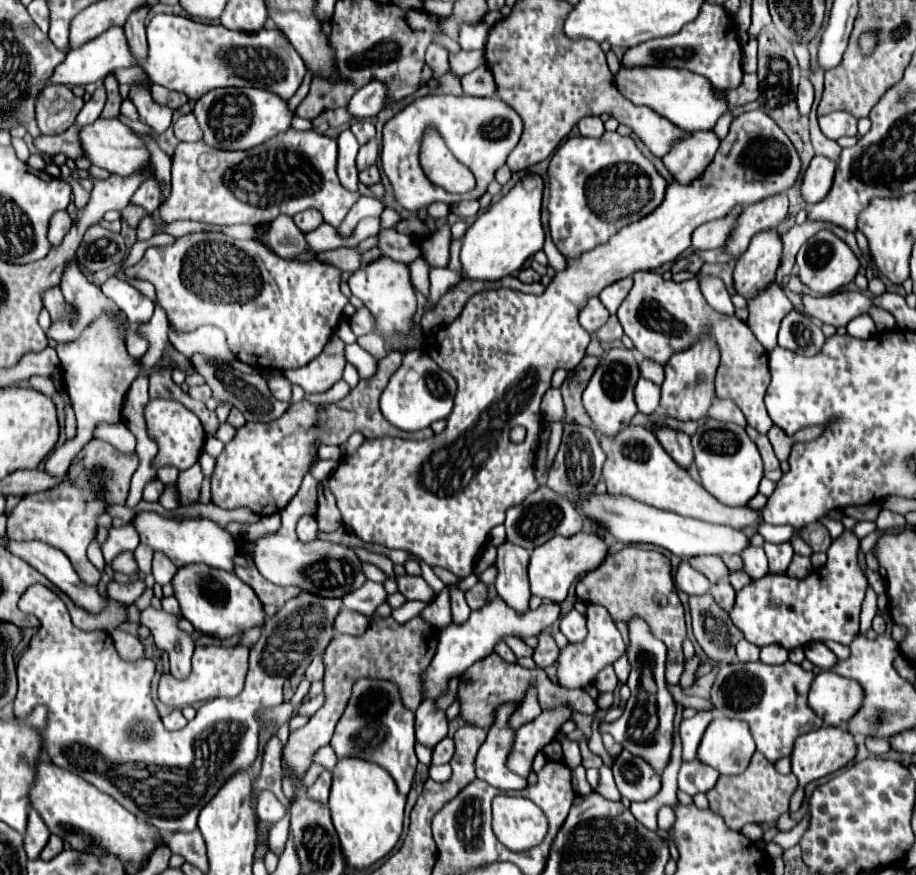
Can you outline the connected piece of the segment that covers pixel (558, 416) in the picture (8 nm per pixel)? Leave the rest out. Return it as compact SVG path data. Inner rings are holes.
M549 389L545 393L545 397L541 401L541 413L543 419L549 423L553 421L561 421L565 415L565 407L563 407L563 397L559 389Z

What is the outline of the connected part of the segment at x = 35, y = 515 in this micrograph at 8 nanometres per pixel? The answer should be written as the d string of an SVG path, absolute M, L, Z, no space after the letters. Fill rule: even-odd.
M93 439L87 447L81 449L77 459L73 461L69 473L65 475L63 483L51 491L31 493L25 495L19 505L9 515L9 539L17 541L31 541L39 539L61 549L69 559L73 569L77 571L79 579L89 585L97 585L99 571L87 559L87 547L97 531L95 519L105 513L107 505L125 503L129 493L131 475L139 465L137 455L125 455L117 451L111 443ZM53 523L53 533L47 533L47 527Z

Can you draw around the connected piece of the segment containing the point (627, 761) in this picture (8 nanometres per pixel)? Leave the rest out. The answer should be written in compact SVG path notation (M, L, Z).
M623 751L621 759L617 757L611 769L613 769L613 777L619 793L631 803L647 801L655 797L661 789L659 775L641 757L629 755L629 751Z

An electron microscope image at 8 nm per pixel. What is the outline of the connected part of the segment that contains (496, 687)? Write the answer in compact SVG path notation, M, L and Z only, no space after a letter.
M493 653L493 655L487 655L485 659L479 659L477 663L473 663L467 669L467 673L463 675L463 681L461 681L461 717L469 725L481 727L481 729L487 731L493 725L497 707L501 707L501 703L517 703L517 705L521 705L523 699L525 699L525 693L527 693L527 689L531 685L537 687L537 699L539 699L541 709L555 707L557 703L573 703L575 711L579 711L579 713L593 715L597 711L595 701L583 689L559 687L559 685L549 681L549 677L547 677L547 673L543 669L539 669L539 667L525 669L525 667L517 665L517 663L507 663L497 653Z

